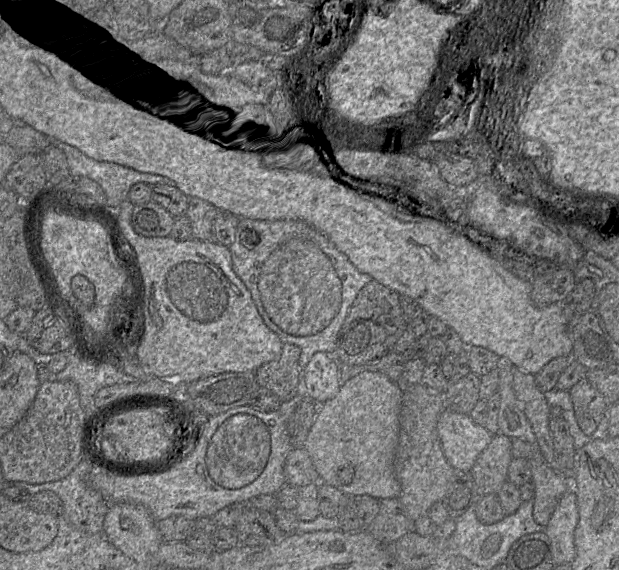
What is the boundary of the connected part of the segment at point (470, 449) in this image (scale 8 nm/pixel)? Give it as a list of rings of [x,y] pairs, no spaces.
[[[444,409],[437,421],[437,432],[443,453],[455,470],[470,472],[493,435],[476,424],[469,414]]]

